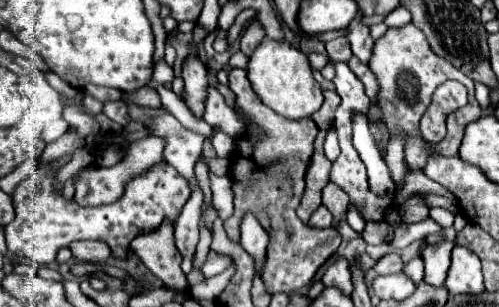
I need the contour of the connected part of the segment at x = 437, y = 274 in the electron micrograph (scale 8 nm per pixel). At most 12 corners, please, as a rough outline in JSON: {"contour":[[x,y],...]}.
{"contour":[[454,241],[428,245],[424,279],[440,287],[450,267]]}

